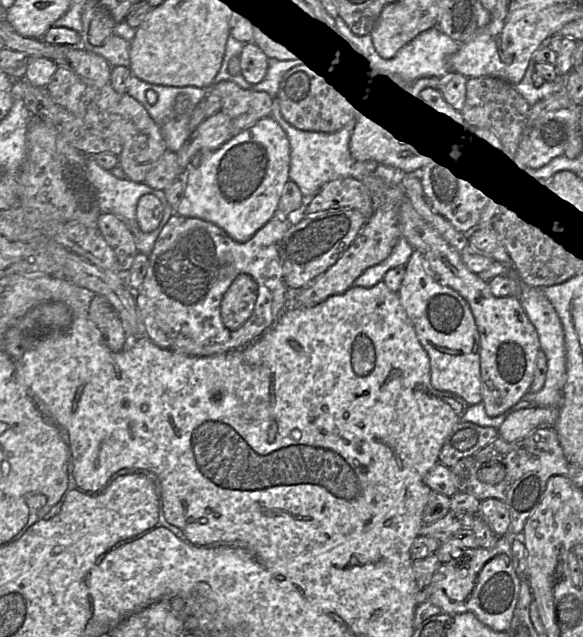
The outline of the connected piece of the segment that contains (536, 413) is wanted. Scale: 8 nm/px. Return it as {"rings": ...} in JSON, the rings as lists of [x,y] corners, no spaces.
{"rings":[[[530,407],[515,411],[500,425],[498,437],[506,442],[522,439],[538,428],[554,427],[559,407]]]}

